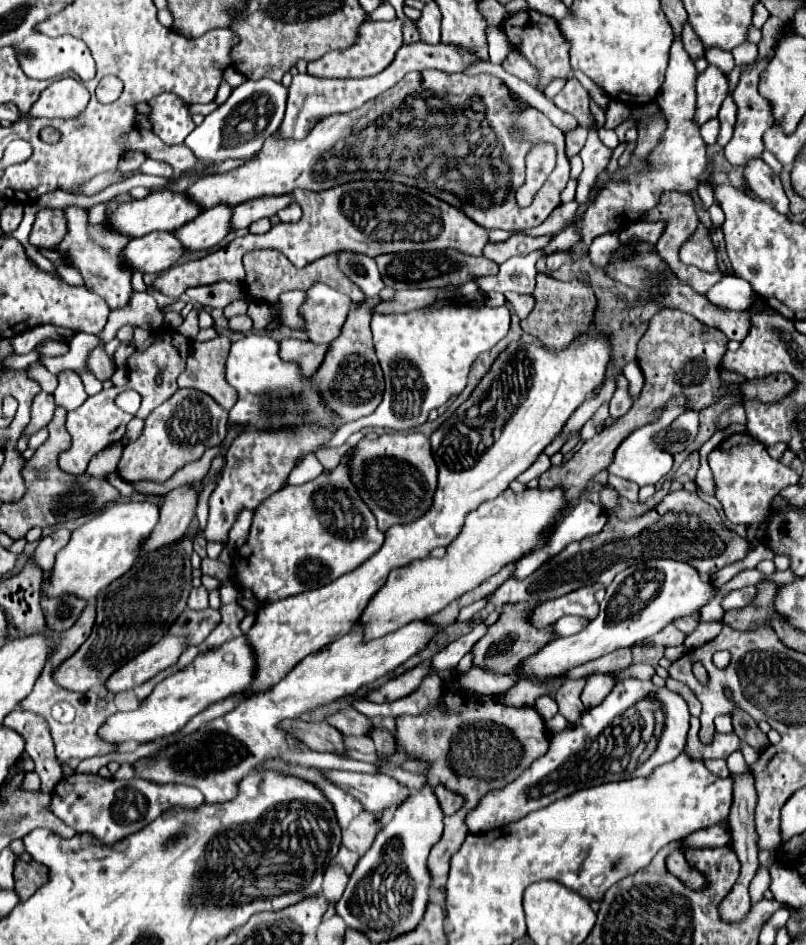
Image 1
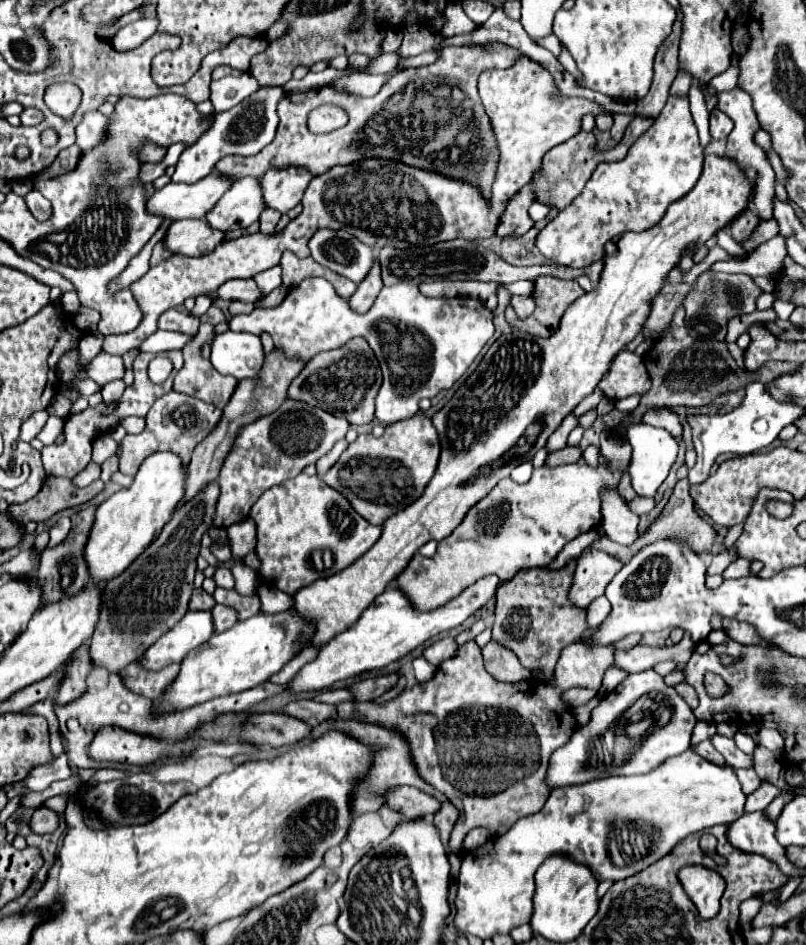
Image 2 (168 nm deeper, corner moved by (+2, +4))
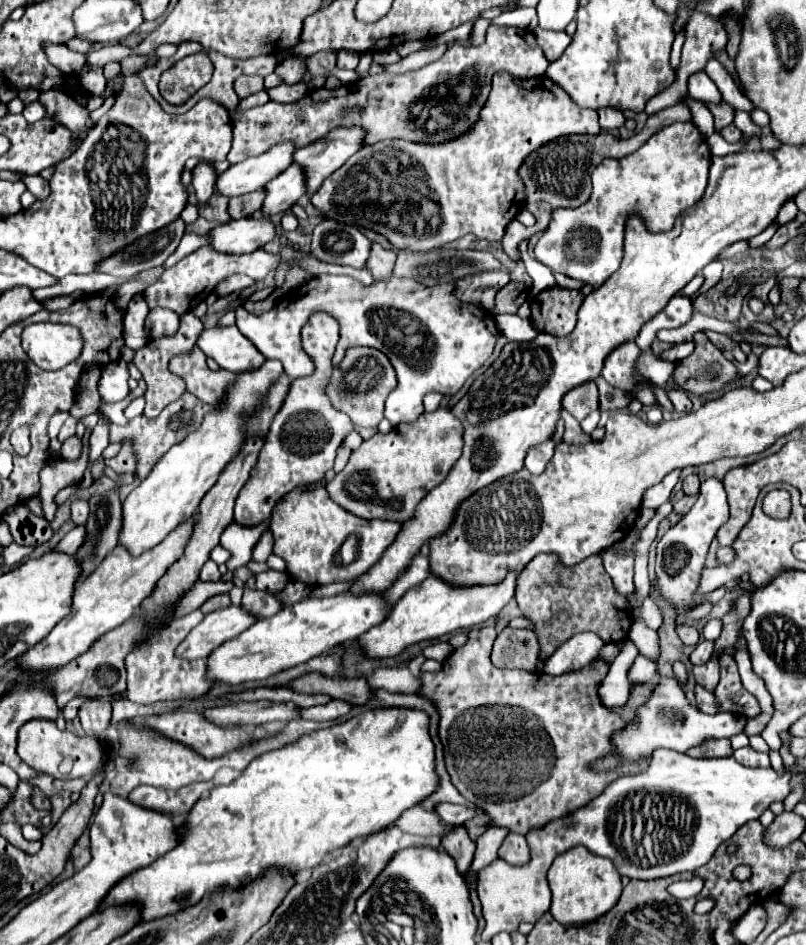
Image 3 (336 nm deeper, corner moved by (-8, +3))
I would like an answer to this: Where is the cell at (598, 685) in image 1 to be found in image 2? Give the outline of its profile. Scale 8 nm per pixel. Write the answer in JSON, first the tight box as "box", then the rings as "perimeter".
{"box":[600,667,628,693],"perimeter":[[[610,667],[610,669],[606,671],[606,675],[604,675],[604,687],[600,689],[600,693],[610,693],[610,691],[614,691],[626,677],[628,677],[628,671],[624,671],[624,669],[620,669],[620,667]]]}

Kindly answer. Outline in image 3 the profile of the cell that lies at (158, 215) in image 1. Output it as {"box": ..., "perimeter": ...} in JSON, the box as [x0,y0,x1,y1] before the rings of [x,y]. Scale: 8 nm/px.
{"box":[214,142,294,198],"perimeter":[[[284,142],[260,156],[246,158],[230,166],[226,172],[218,176],[214,194],[234,198],[264,188],[268,180],[272,180],[292,164],[292,152],[294,152],[294,144]]]}

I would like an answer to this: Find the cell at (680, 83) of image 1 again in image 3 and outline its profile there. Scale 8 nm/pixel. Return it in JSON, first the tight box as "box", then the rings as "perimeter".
{"box":[534,122,710,284],"perimeter":[[[678,122],[656,132],[644,146],[622,160],[606,158],[592,172],[592,194],[578,208],[558,208],[544,234],[540,236],[534,254],[552,272],[566,274],[586,284],[604,284],[620,266],[624,228],[630,214],[646,220],[652,232],[666,232],[674,226],[678,214],[704,194],[710,146],[694,122]]]}

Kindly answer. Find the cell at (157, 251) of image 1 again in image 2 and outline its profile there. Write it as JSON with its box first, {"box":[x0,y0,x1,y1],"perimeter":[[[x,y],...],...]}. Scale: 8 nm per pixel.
{"box":[164,219,226,257],"perimeter":[[[180,219],[170,225],[164,245],[170,253],[200,257],[212,253],[224,237],[226,233],[210,227],[206,219]]]}

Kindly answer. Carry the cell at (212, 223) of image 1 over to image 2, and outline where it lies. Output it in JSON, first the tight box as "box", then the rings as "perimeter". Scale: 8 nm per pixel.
{"box":[206,177,266,233],"perimeter":[[[242,177],[234,183],[232,191],[228,191],[220,203],[206,215],[212,227],[222,227],[224,233],[244,229],[260,219],[260,213],[266,209],[262,197],[260,179]]]}

